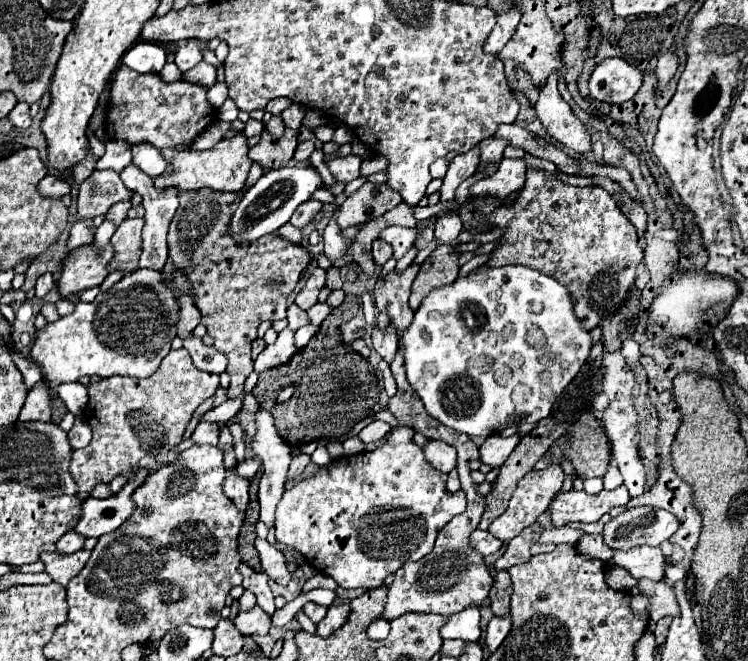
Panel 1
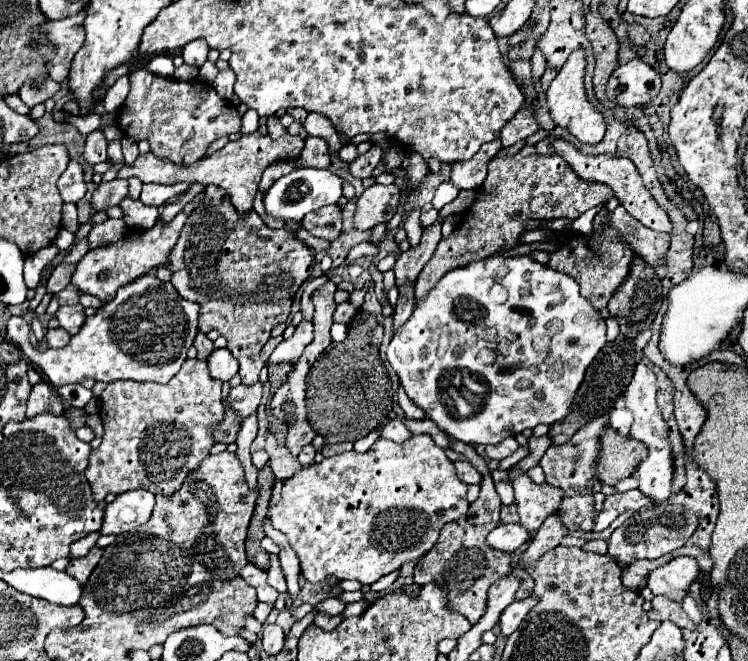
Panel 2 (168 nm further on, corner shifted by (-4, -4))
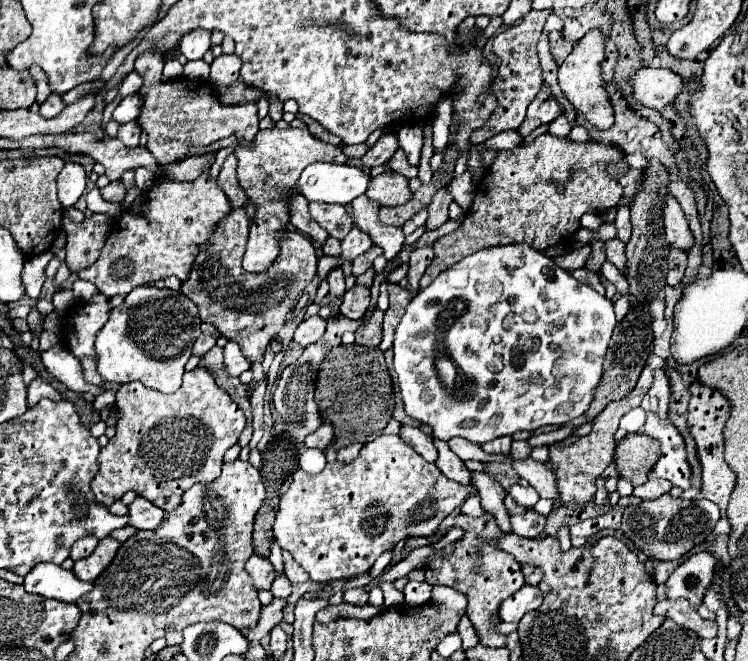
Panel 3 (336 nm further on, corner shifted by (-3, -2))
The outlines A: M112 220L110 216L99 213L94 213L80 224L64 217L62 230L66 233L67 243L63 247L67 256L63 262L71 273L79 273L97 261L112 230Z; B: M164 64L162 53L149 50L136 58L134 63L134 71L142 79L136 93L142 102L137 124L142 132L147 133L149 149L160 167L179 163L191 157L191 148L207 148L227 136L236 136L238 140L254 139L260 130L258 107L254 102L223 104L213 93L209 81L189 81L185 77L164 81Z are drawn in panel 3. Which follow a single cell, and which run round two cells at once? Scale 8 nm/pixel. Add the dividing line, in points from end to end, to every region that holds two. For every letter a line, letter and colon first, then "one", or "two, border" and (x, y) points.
A: one
B: one

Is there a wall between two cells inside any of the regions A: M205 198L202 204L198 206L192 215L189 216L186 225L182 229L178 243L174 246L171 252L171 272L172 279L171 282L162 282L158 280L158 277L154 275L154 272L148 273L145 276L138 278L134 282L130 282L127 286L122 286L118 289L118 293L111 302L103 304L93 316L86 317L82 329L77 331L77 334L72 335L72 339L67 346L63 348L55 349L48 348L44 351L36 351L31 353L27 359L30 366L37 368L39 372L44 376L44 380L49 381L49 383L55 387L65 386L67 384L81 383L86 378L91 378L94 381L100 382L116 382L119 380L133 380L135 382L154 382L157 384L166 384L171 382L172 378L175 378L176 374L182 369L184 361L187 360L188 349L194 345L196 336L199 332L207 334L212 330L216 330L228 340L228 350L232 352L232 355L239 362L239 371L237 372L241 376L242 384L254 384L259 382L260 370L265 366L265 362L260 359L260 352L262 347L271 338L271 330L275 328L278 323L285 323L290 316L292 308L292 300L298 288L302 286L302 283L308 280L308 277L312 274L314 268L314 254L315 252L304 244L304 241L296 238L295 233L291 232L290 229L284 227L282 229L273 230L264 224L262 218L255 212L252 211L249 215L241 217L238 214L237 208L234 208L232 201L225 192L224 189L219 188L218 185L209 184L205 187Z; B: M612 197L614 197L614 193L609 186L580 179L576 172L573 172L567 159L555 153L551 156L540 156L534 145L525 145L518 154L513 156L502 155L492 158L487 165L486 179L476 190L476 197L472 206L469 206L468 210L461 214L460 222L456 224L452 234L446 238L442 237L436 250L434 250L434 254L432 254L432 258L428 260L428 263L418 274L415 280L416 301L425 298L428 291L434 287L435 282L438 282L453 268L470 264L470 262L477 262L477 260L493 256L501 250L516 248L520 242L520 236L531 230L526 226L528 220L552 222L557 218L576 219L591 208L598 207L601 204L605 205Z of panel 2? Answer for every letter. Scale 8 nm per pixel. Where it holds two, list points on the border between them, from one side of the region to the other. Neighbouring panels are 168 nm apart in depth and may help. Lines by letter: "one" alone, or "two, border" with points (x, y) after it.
A: two, border (171, 282), (171, 285), (183, 297), (193, 300), (199, 305), (197, 321), (199, 331)
B: one

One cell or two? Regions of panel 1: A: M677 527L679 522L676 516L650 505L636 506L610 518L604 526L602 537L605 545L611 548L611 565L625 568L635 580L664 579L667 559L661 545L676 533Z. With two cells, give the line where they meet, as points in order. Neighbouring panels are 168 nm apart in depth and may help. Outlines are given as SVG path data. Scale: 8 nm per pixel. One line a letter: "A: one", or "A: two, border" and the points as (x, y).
A: two, border (660, 547), (640, 544), (628, 549), (611, 549)

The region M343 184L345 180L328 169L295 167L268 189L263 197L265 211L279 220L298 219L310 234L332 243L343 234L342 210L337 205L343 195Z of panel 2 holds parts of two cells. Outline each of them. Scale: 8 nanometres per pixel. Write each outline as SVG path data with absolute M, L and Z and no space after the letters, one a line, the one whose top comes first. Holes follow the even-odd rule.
M295 167L288 175L273 182L268 189L263 197L265 211L267 215L279 220L301 221L309 212L315 212L324 206L337 205L343 195L343 184L345 180L328 169Z
M328 205L309 212L301 221L303 229L330 243L343 234L342 210L338 205Z

